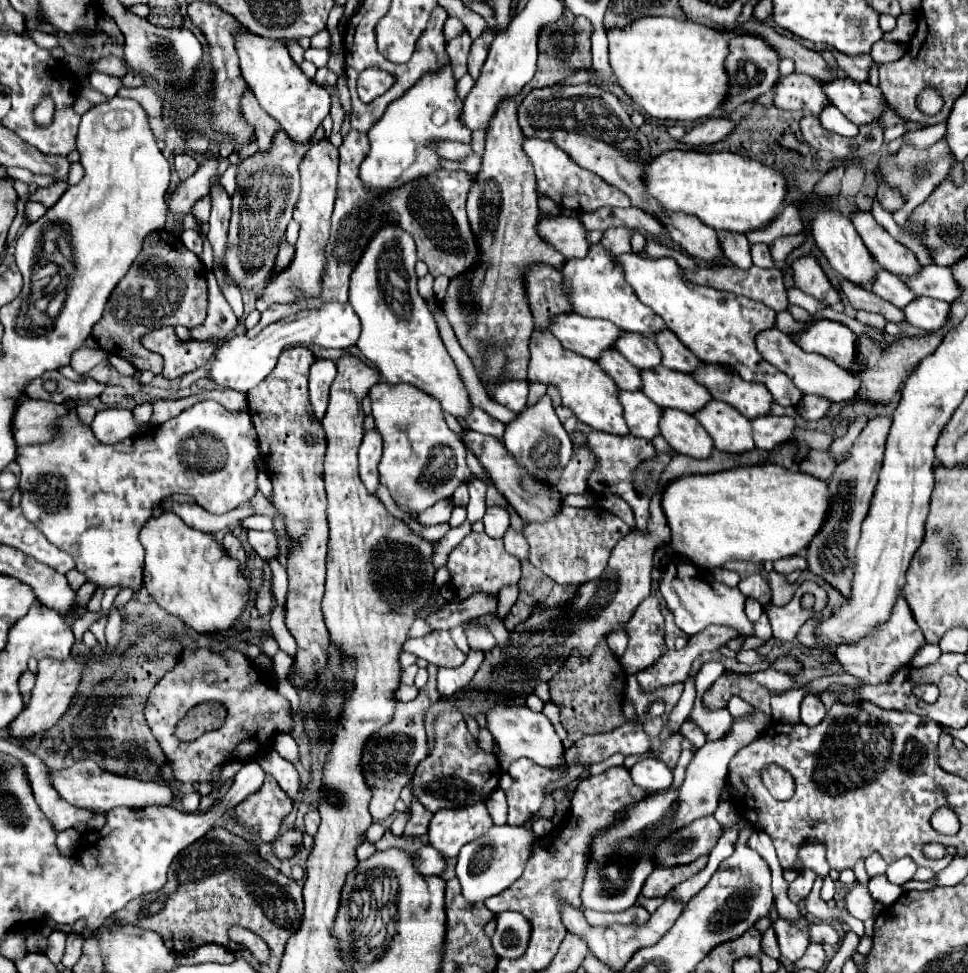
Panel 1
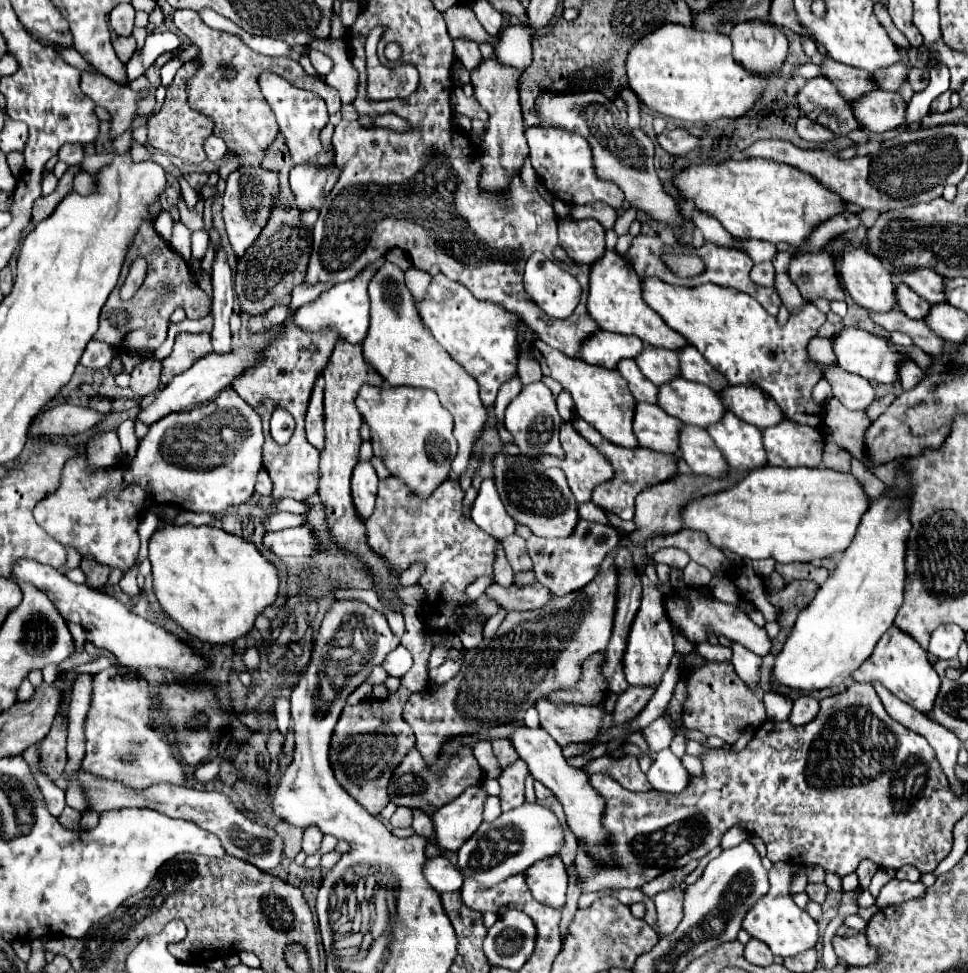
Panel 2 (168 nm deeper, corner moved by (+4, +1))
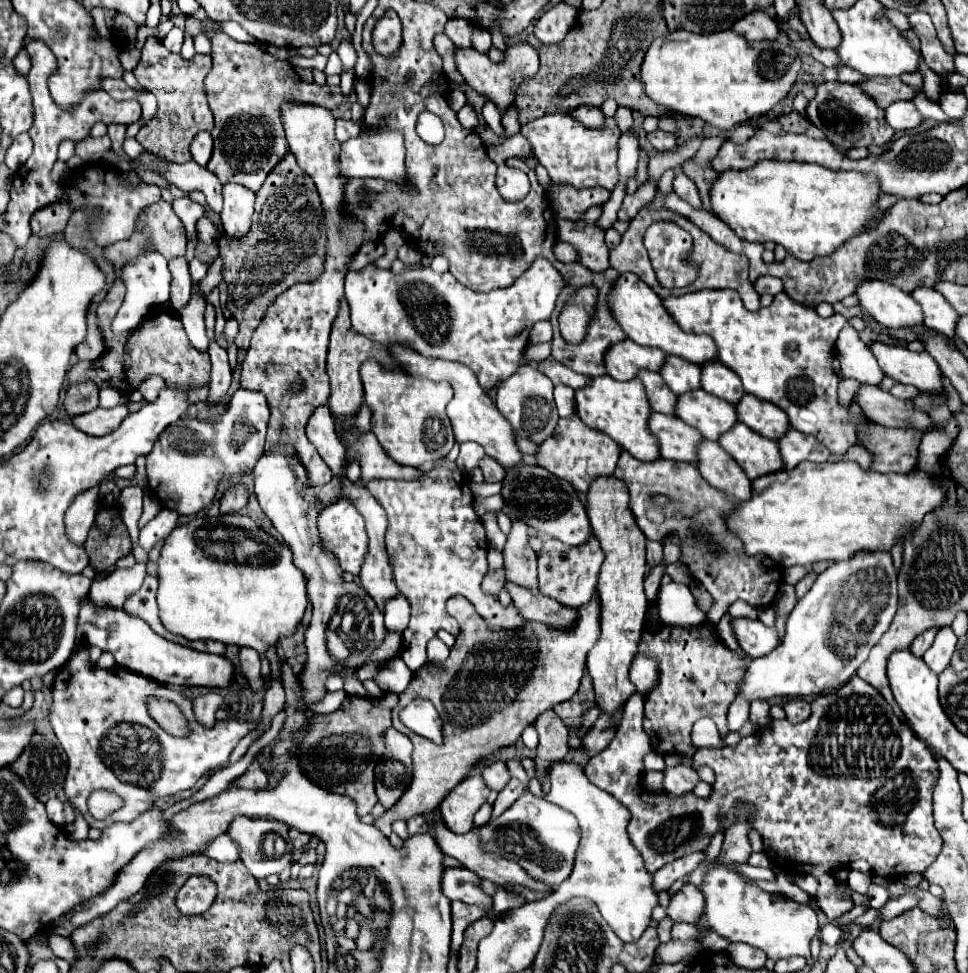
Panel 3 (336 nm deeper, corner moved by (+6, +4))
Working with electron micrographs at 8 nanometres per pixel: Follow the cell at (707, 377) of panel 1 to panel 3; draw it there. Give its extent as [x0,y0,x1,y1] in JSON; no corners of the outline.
[736,394,788,440]

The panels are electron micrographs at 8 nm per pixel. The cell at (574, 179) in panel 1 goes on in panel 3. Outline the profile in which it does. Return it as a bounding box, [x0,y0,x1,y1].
[520,114,620,190]

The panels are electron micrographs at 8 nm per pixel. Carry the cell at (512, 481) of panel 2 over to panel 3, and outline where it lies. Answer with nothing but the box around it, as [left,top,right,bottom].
[502,462,590,544]

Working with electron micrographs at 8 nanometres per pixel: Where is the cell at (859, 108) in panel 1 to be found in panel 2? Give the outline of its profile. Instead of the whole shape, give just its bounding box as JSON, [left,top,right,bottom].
[852,91,906,133]

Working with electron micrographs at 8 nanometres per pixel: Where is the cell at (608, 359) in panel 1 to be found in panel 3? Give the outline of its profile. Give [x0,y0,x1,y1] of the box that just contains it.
[638,370,676,414]

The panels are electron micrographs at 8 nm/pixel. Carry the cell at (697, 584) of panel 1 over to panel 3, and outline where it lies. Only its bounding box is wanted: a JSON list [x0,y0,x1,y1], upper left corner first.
[730,618,780,658]

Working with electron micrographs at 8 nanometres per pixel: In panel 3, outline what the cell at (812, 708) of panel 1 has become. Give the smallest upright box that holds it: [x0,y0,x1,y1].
[784,698,810,724]

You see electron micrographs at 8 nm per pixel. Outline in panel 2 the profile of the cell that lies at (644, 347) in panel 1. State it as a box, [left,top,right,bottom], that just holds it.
[636,345,680,385]

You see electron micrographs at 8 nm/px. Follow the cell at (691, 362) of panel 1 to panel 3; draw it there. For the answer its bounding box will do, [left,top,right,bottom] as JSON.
[700,360,744,404]

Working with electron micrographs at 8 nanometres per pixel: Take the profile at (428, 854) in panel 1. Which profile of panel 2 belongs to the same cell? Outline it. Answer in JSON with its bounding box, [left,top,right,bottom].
[424,855,462,893]

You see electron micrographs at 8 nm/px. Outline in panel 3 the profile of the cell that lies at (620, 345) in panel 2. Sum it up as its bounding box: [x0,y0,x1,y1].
[604,340,664,380]

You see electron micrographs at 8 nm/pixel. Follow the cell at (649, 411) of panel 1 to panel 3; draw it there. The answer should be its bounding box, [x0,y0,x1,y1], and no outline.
[648,412,702,464]

